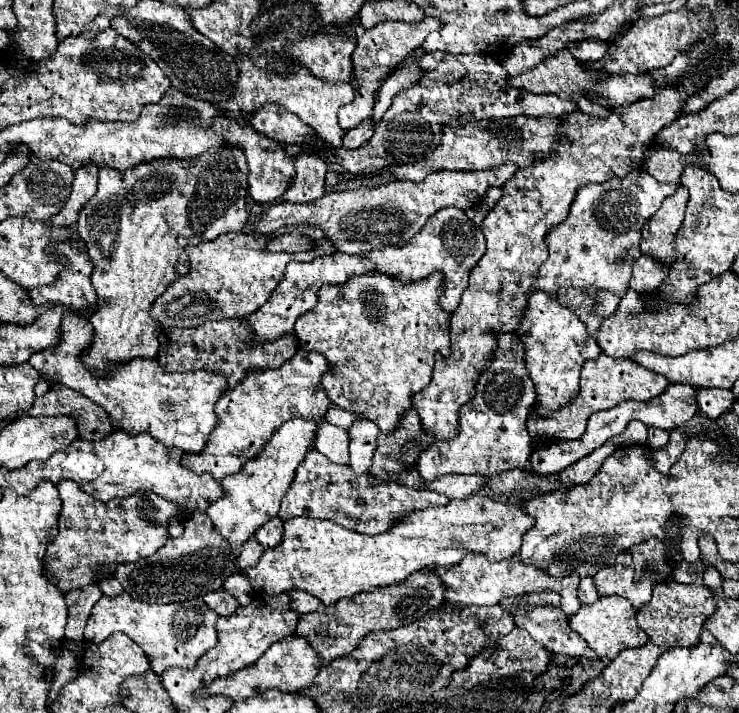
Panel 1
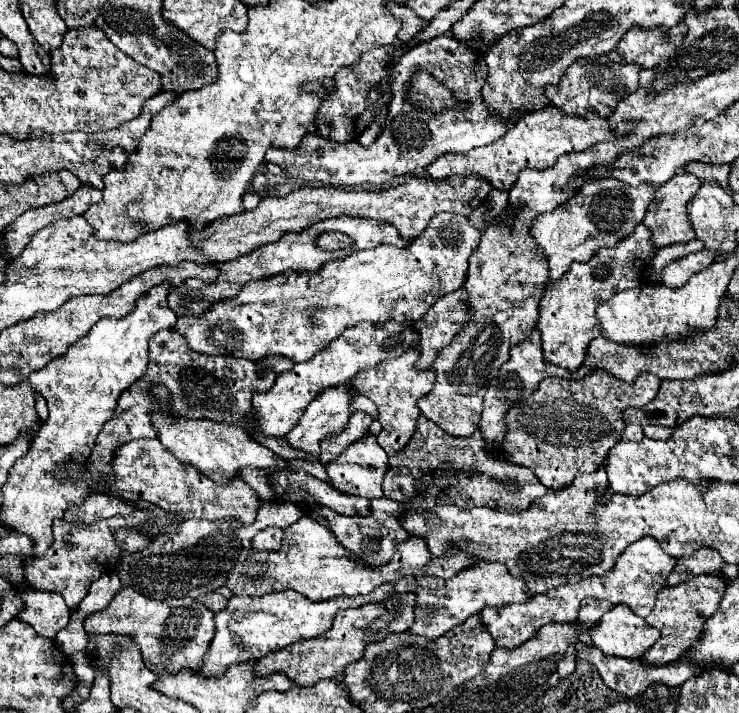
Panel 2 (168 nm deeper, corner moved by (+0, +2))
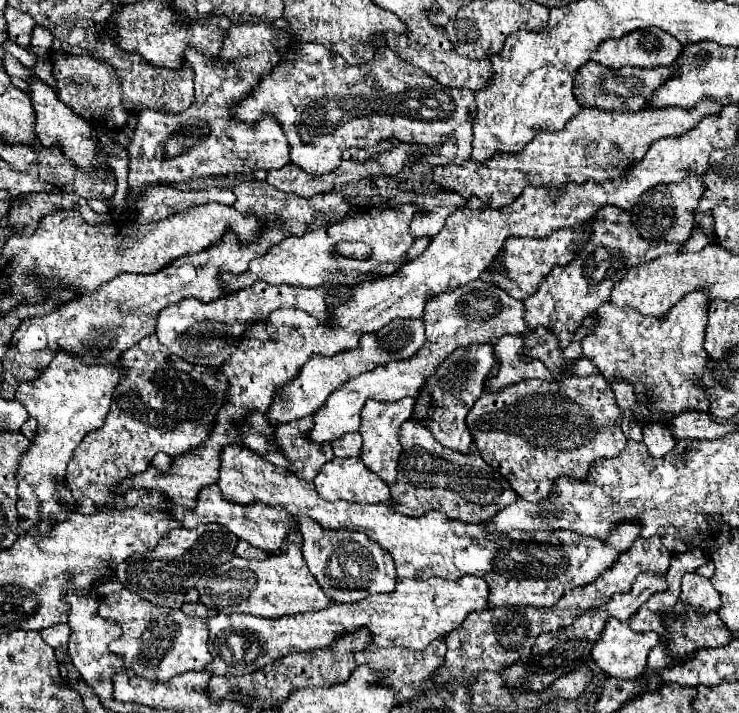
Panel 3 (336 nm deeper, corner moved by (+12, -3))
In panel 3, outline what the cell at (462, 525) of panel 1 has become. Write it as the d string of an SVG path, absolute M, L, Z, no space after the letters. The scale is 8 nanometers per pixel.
M294 529L286 537L286 549L268 555L264 561L242 559L242 557L230 559L212 573L206 573L196 583L200 601L216 611L250 613L258 617L282 617L304 611L320 611L328 607L332 599L324 593L324 589L308 571L302 557L302 545L304 545L302 533Z

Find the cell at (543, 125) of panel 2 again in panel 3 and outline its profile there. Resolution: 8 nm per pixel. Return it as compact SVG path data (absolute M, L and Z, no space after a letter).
M700 101L696 109L678 109L678 107L668 107L668 109L644 109L636 113L604 113L594 107L582 107L576 117L568 121L568 125L562 131L540 131L534 141L530 141L520 153L496 153L496 157L482 161L476 165L476 161L468 159L464 165L438 165L432 171L432 181L440 189L452 189L464 197L480 197L484 203L490 207L504 207L510 205L526 185L536 185L536 187L548 187L548 189L560 189L564 183L574 181L574 183L584 183L588 179L594 181L606 181L610 177L622 177L626 165L630 161L638 161L644 157L648 147L660 139L660 137L678 137L692 129L694 125L700 123L702 117L720 113L722 105L712 105L712 101Z

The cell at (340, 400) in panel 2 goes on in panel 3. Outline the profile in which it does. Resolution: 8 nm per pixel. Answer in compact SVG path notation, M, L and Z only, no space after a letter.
M480 279L460 285L460 289L440 293L426 303L424 309L424 329L426 329L426 343L424 347L410 359L392 361L386 365L376 367L374 371L362 373L340 385L326 401L326 405L314 415L314 427L306 433L312 443L332 443L346 433L358 431L360 427L360 409L368 399L378 401L394 401L406 395L418 397L420 385L426 381L428 375L436 371L436 365L442 363L454 349L470 345L470 343L496 343L502 335L524 335L528 325L524 325L522 315L522 301L510 297L506 291L492 283L482 283Z

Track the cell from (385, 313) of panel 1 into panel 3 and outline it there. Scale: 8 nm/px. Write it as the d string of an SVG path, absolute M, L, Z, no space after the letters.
M404 397L400 401L374 401L370 399L364 409L362 409L362 425L360 425L360 435L364 439L362 443L362 451L360 457L362 461L386 483L394 483L396 481L396 467L398 467L398 457L400 457L400 425L404 421L408 421L412 417L412 409L414 409L414 399L412 397Z

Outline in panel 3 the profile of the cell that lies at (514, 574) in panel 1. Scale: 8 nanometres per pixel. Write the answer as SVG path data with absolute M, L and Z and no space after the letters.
M464 575L458 581L448 579L430 579L430 581L412 581L412 579L400 579L396 589L392 593L380 593L366 597L358 603L332 603L322 611L308 611L308 613L296 613L296 615L284 615L274 619L254 617L254 615L226 615L218 613L216 617L208 617L208 631L210 631L210 653L212 661L206 665L208 673L212 675L248 675L280 657L286 657L294 651L312 651L318 647L328 647L336 637L340 637L346 631L356 631L358 627L366 625L372 633L372 639L378 647L406 647L414 651L426 649L434 639L448 635L456 627L462 625L468 613L472 611L484 611L488 605L488 585L482 577Z

